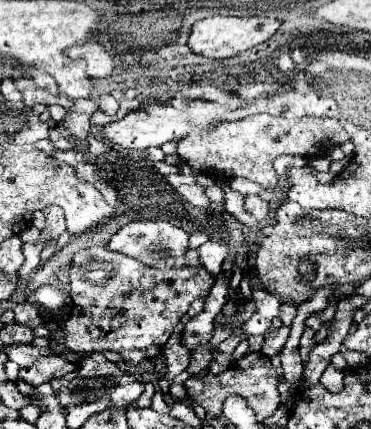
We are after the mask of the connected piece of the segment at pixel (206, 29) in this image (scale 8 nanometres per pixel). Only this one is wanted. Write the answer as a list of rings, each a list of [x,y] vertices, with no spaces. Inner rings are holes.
[[[208,16],[192,26],[188,46],[190,52],[206,56],[206,58],[232,58],[252,46],[258,46],[272,38],[272,34],[278,30],[280,22],[266,18],[266,16],[252,16],[252,18],[234,18],[234,16]]]

